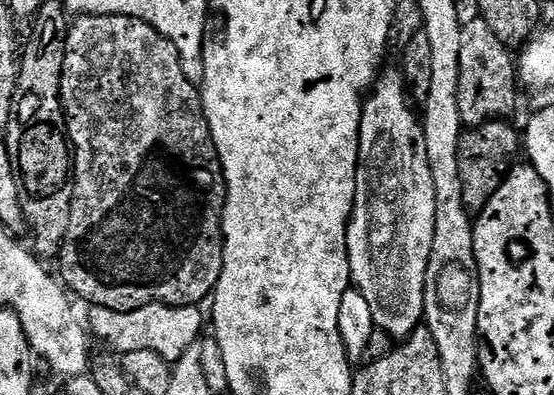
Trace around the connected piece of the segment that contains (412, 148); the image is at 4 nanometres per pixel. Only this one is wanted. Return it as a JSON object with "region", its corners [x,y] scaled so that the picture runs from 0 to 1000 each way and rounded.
{"region":[[[720,175],[700,177],[681,195],[679,215],[664,230],[657,271],[653,273],[653,304],[650,306],[650,392],[646,395],[646,425],[643,428],[643,504],[635,529],[635,552],[628,559],[628,656],[635,681],[635,724],[668,770],[668,790],[675,797],[679,833],[697,841],[713,861],[738,856],[765,813],[765,742],[769,739],[769,668],[776,668],[776,628],[783,628],[783,446],[776,446],[776,405],[769,405],[769,344],[760,301],[744,281],[745,261],[729,215],[729,190]]]}

